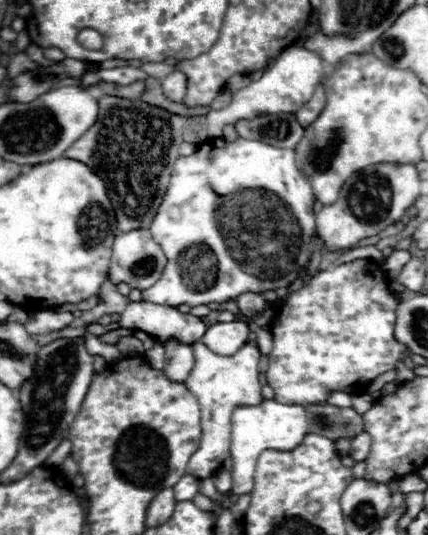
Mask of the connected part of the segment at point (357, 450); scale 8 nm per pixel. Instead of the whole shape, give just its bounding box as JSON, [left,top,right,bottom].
[351,433,371,461]

